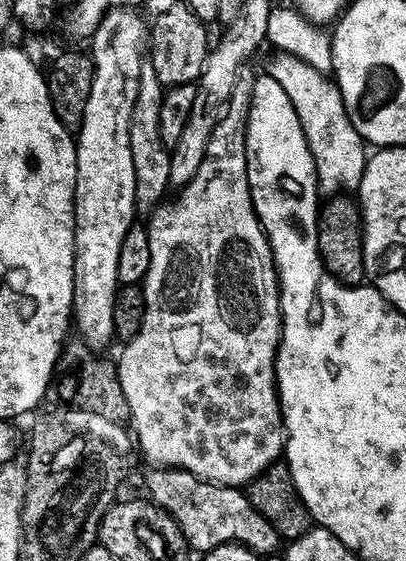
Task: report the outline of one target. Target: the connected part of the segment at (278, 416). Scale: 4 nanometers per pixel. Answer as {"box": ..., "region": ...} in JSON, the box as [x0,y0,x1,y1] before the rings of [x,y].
{"box":[117,65,285,488],"region":[[[244,65],[233,81],[233,93],[223,116],[217,121],[213,133],[209,137],[209,145],[205,157],[201,161],[201,169],[193,173],[193,177],[178,192],[172,203],[163,201],[150,212],[149,221],[145,226],[149,233],[149,273],[142,281],[145,297],[145,317],[141,321],[141,329],[137,337],[126,340],[123,352],[117,358],[117,370],[121,389],[125,393],[125,401],[129,401],[131,414],[130,426],[133,438],[141,455],[151,462],[152,468],[180,467],[208,483],[220,483],[226,487],[242,488],[252,483],[265,468],[276,462],[285,451],[285,432],[283,430],[283,414],[279,408],[279,394],[275,388],[275,354],[279,348],[279,338],[283,332],[283,314],[279,308],[279,278],[275,272],[275,262],[267,235],[259,223],[257,213],[253,209],[253,201],[247,184],[247,110],[251,104],[251,90],[256,72]]]}

